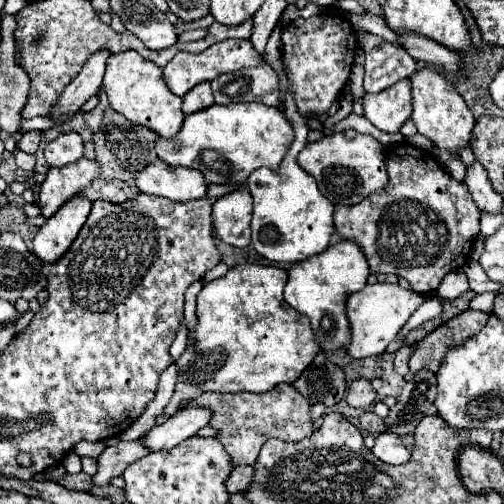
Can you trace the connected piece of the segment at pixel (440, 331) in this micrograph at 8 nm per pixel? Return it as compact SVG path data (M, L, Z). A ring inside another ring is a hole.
M467 309L467 311L459 313L457 317L439 325L425 339L417 341L415 351L409 359L411 373L417 373L421 369L435 373L439 369L439 361L443 361L441 359L443 353L447 349L463 343L467 337L473 337L475 333L479 333L479 329L483 329L483 325L487 323L487 317L489 317L489 313Z

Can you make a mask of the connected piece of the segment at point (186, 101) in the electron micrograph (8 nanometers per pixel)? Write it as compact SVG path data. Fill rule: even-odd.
M203 81L201 85L195 85L185 97L183 97L183 113L195 113L205 107L213 105L213 93L211 93L211 83Z

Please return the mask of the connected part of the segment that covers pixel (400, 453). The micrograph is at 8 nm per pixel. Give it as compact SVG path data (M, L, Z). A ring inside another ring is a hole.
M381 433L371 451L377 459L381 459L383 463L391 463L391 465L401 465L411 457L409 449L393 433Z

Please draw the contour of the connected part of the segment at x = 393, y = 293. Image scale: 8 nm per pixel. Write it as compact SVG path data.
M375 283L375 285L365 285L365 289L351 293L347 297L345 313L351 325L351 341L345 347L347 355L351 359L365 359L371 355L381 355L385 353L387 345L395 339L399 329L407 323L411 313L423 303L427 297L407 291L401 285L389 285L389 283Z

